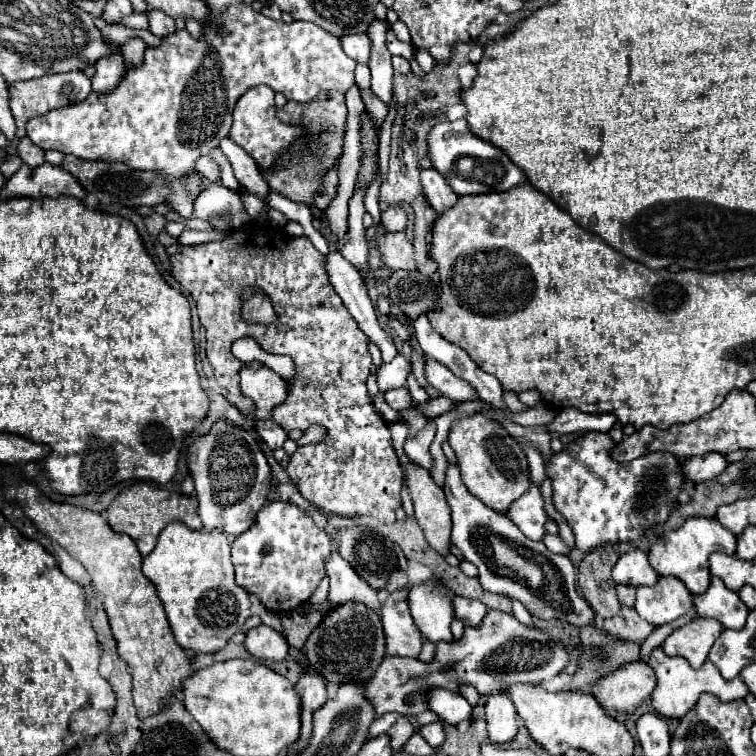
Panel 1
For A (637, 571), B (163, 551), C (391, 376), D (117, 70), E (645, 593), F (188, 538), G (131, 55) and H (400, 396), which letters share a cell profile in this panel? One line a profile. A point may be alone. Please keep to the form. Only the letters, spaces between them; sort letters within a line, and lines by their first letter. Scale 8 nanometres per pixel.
A
B F
C
D
E
G
H

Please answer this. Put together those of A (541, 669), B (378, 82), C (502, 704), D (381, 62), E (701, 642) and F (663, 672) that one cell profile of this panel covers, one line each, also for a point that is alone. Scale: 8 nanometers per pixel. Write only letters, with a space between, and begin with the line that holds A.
A
B D
C
E
F

